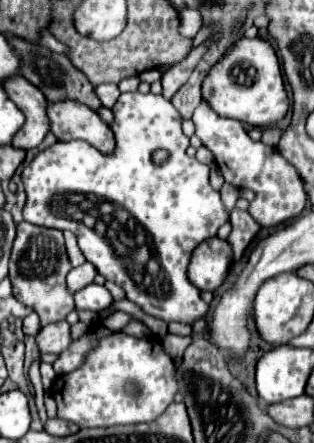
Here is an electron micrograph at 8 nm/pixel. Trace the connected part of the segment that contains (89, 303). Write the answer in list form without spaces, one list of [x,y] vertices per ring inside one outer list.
[[[88,284],[82,290],[74,292],[74,302],[76,302],[76,310],[94,310],[94,312],[102,312],[106,310],[114,298],[108,294],[108,290],[104,286],[98,284]]]

